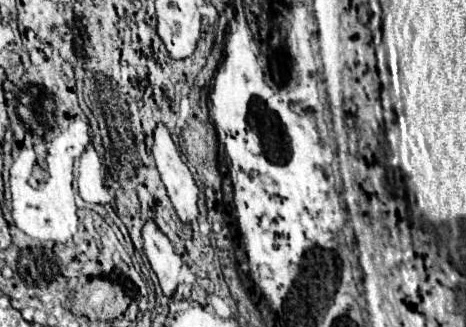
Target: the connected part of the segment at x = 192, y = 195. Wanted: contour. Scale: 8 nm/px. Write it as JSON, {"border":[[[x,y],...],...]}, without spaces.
{"border":[[[158,125],[154,131],[154,147],[152,147],[156,167],[160,177],[168,189],[168,197],[180,217],[182,223],[192,223],[198,217],[198,195],[200,189],[180,157],[178,147],[174,145],[168,129]]]}

